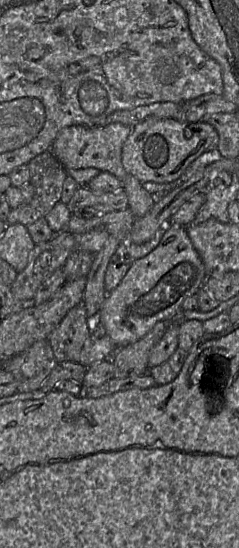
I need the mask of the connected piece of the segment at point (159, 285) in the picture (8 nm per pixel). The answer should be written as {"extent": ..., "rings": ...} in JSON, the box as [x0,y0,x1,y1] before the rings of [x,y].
{"extent":[95,224,207,347],"rings":[[[167,224],[158,246],[146,256],[134,260],[120,283],[107,294],[95,321],[105,328],[117,347],[133,343],[148,333],[157,322],[178,314],[185,298],[205,289],[207,278],[204,263],[193,247],[186,226]]]}

